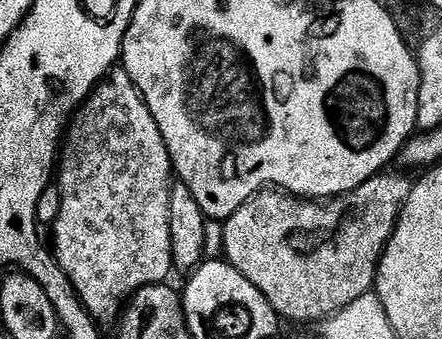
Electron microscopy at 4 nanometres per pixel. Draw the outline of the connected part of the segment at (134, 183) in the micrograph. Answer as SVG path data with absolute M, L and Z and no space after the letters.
M121 67L111 69L110 74L90 92L88 99L74 114L62 143L60 160L56 165L56 183L62 192L62 202L60 203L60 215L56 215L52 226L52 232L54 232L53 255L64 271L64 275L68 275L68 279L74 284L78 298L82 300L87 311L94 316L95 321L99 323L117 322L127 300L134 296L137 289L163 284L169 278L166 276L174 269L172 235L168 231L168 199L172 184L172 166L168 147L164 143L164 135L160 135L160 127L156 127L156 119L152 119L152 111L144 103L136 83L132 83L126 69Z

